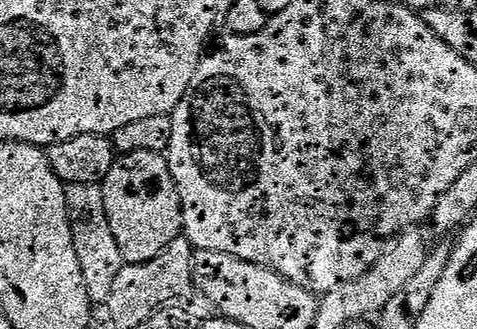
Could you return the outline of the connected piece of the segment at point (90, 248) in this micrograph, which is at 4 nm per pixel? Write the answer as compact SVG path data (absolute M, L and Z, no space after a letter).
M69 184L66 187L66 202L70 208L73 242L90 299L93 303L104 304L112 292L114 280L126 263L104 214L102 188L91 184Z

